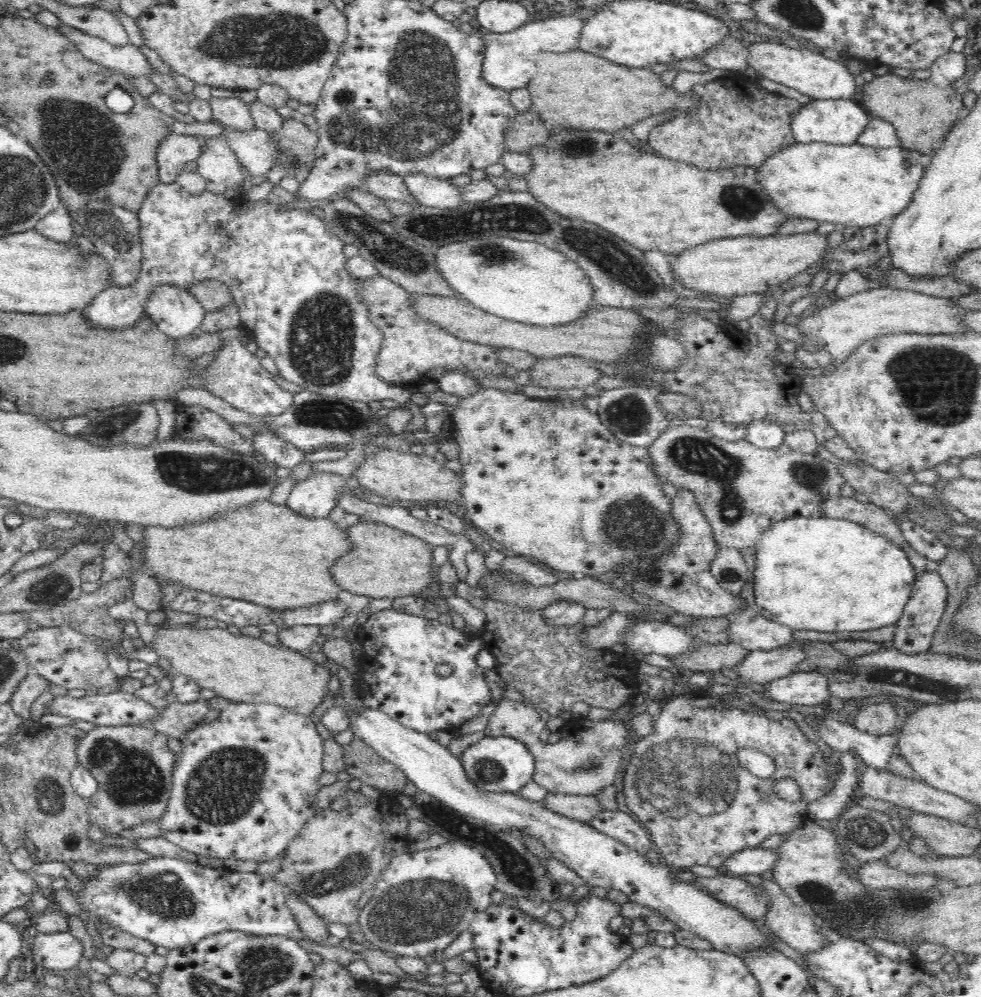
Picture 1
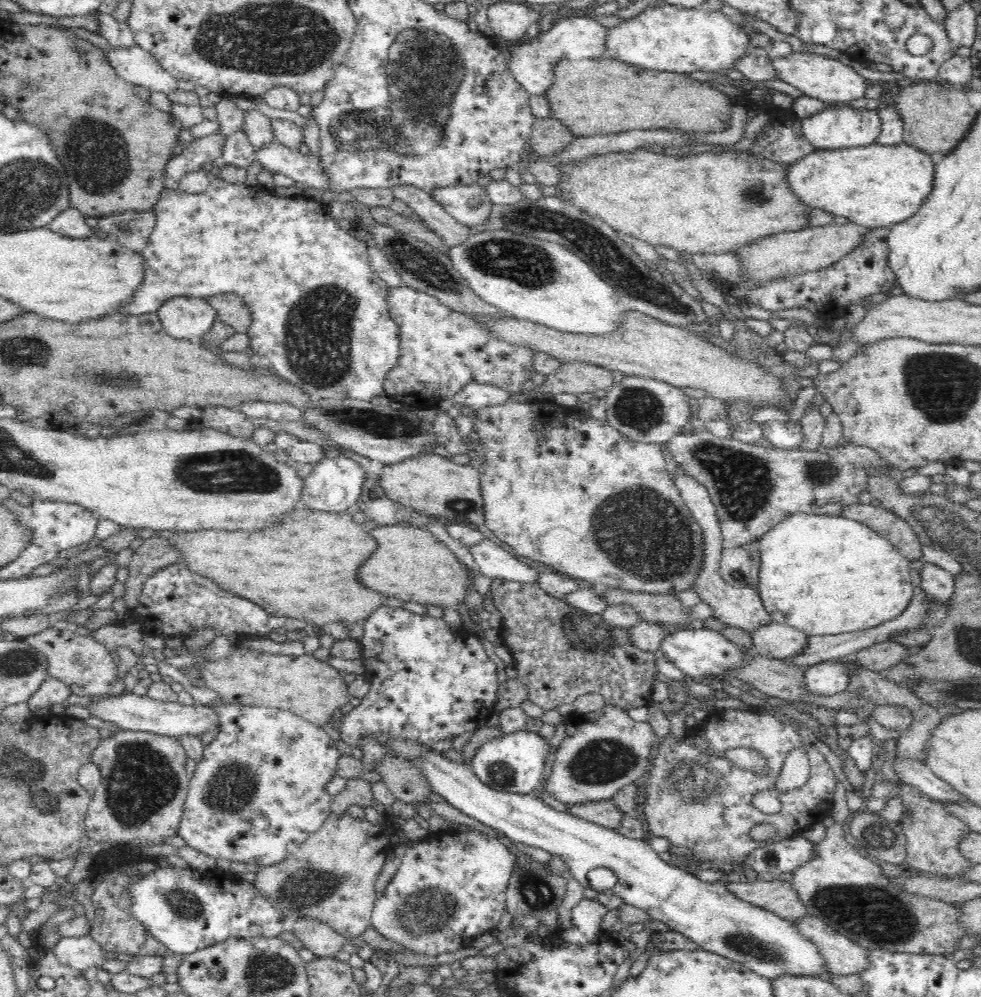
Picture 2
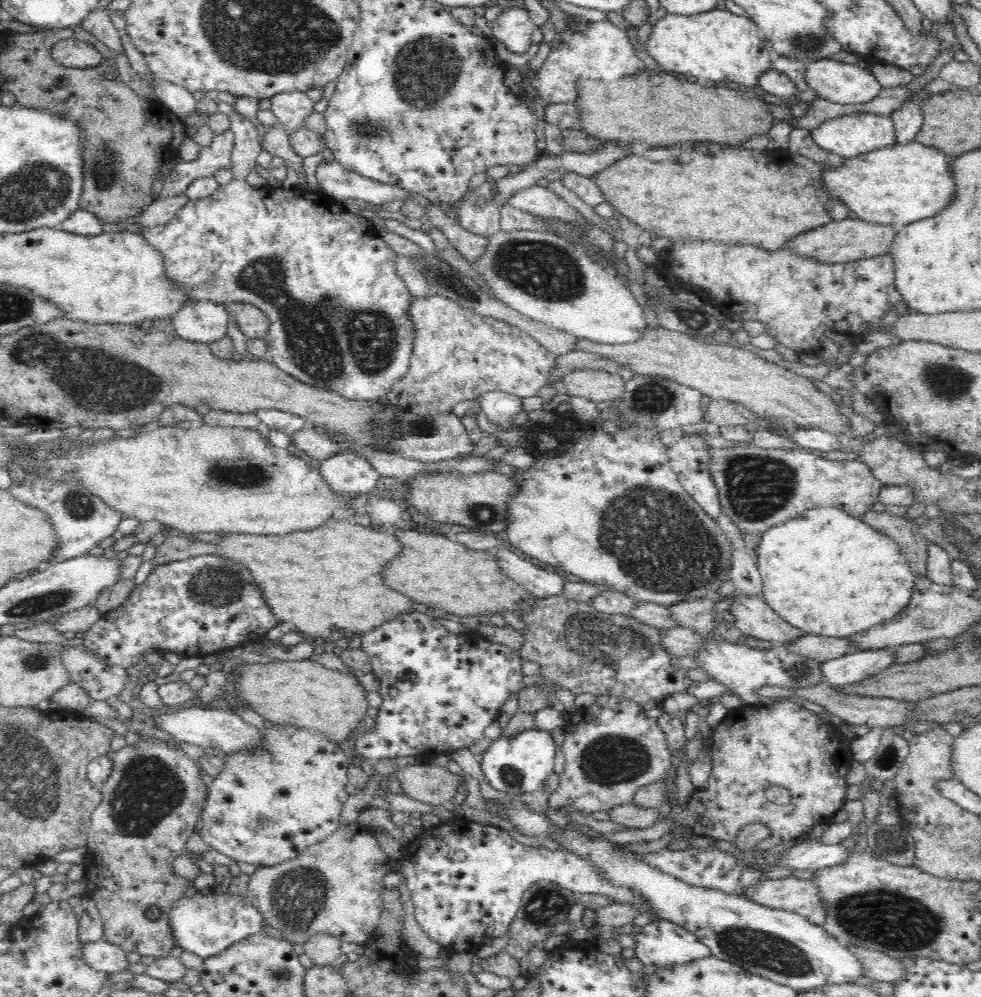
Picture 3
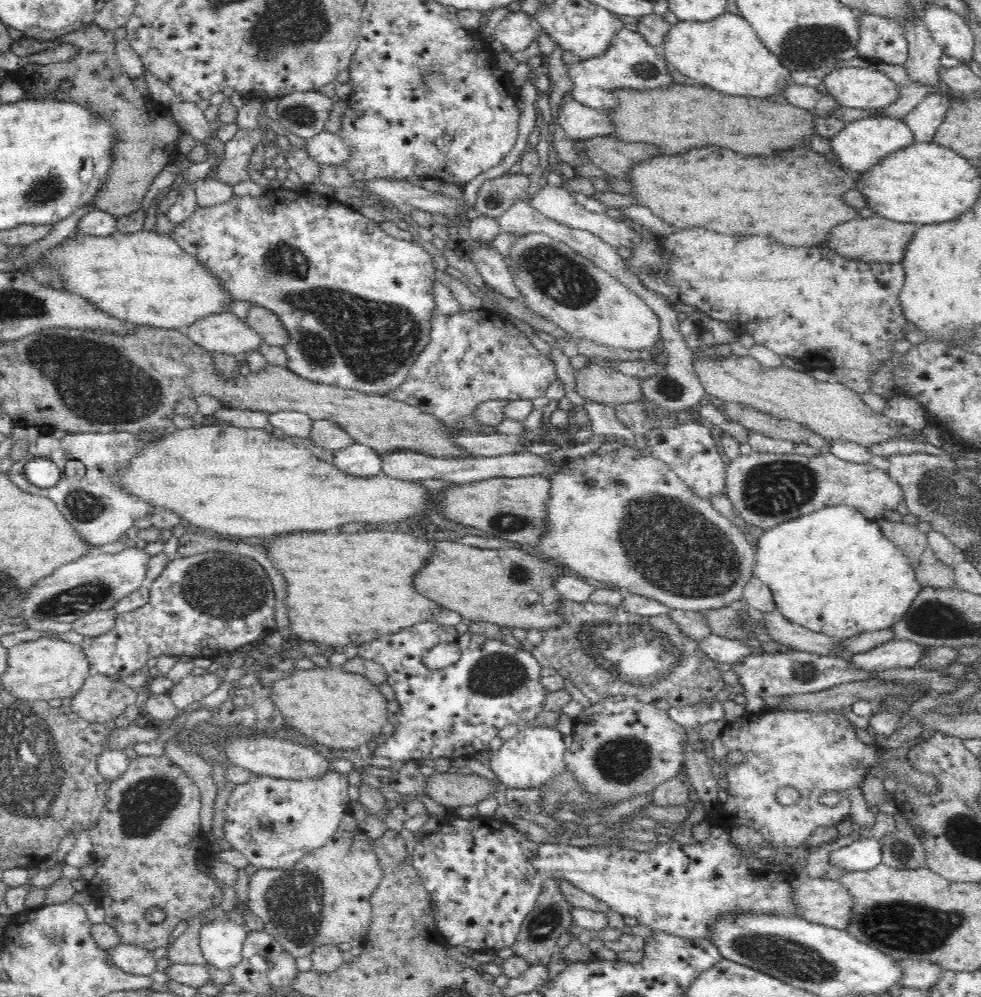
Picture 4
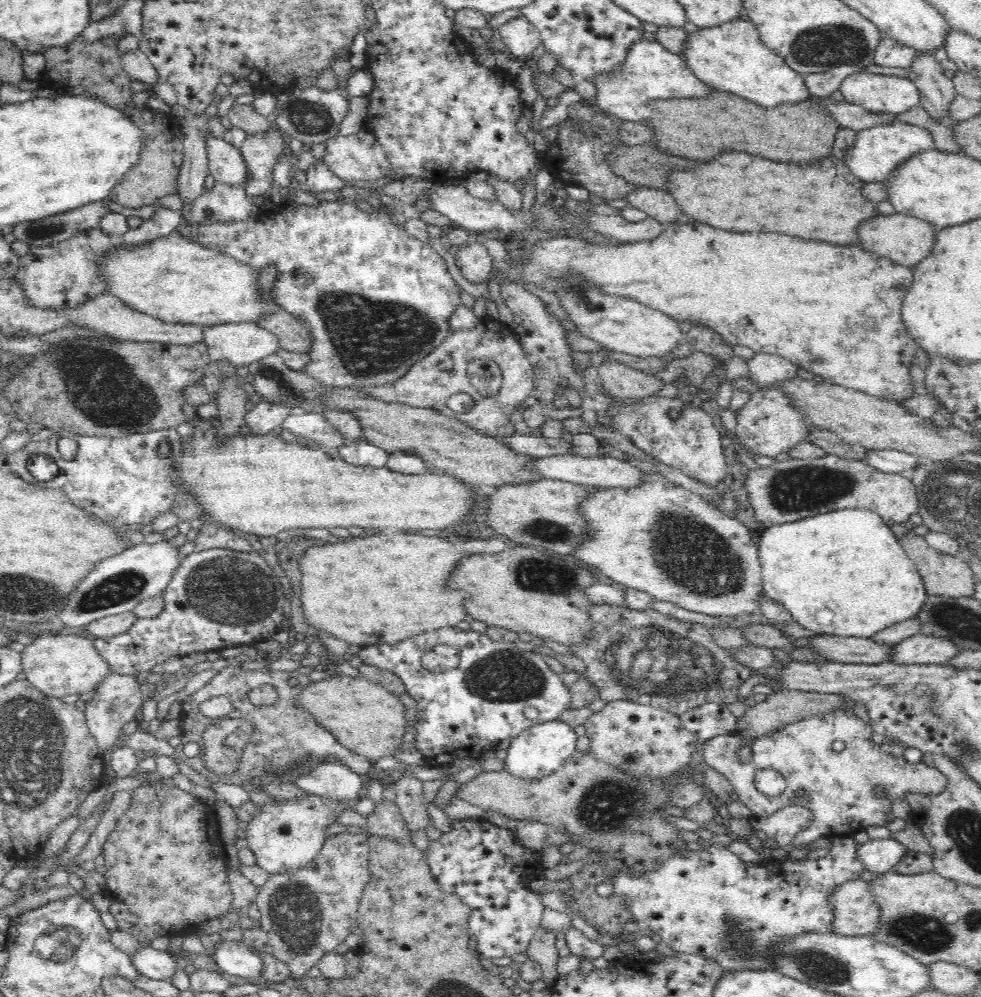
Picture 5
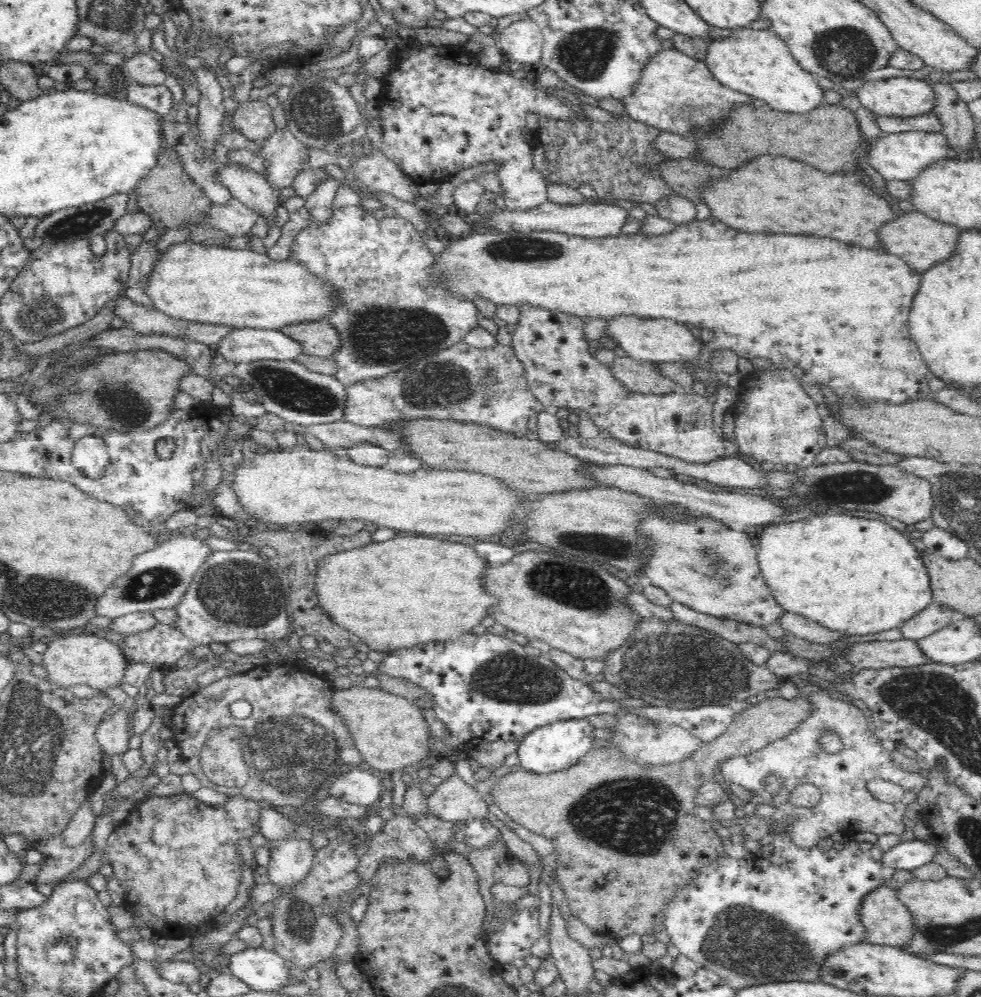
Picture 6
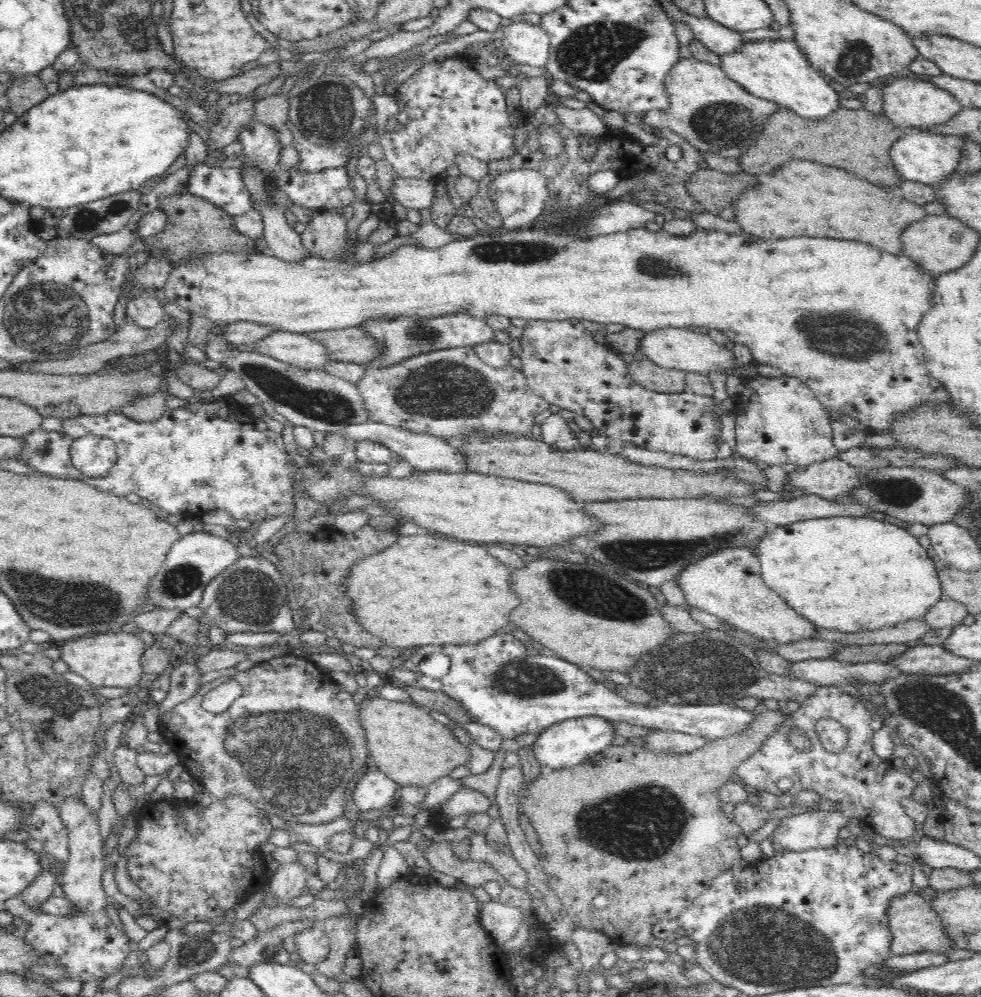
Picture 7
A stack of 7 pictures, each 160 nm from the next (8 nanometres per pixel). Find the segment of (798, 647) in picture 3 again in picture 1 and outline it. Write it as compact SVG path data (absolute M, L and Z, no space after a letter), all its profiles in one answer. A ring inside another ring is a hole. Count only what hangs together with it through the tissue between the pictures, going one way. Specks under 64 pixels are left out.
M747 609L731 619L728 633L732 643L741 644L748 650L774 650L794 641L794 630L767 620L756 609Z

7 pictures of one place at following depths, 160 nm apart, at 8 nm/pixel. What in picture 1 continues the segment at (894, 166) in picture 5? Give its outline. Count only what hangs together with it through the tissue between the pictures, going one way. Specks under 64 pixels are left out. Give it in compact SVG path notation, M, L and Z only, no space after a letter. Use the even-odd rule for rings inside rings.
M812 99L808 104L803 104L802 110L792 118L792 129L796 141L801 144L852 145L857 143L871 117L854 99Z

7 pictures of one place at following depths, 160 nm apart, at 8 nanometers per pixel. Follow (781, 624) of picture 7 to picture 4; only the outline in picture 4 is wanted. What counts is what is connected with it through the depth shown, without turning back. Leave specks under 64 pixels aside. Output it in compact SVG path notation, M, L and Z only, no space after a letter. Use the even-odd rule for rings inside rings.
M640 437L637 448L625 445L624 448L618 448L618 450L614 450L605 456L592 452L583 457L572 459L570 468L566 468L564 473L559 473L556 477L551 478L551 496L553 497L550 506L551 512L549 512L551 514L549 517L551 526L548 529L548 534L543 539L543 544L536 547L536 550L544 554L546 559L552 560L559 566L568 568L582 577L604 582L612 589L616 588L624 592L656 599L658 602L670 606L673 610L706 613L707 611L728 609L733 606L739 607L740 600L744 598L744 590L746 590L748 582L752 580L752 576L755 576L754 566L757 563L756 552L754 552L756 548L752 548L752 544L748 542L746 529L736 526L732 518L722 516L712 506L710 500L701 498L692 488L688 487L688 484L683 482L667 464L651 454L651 450L645 446L645 443L641 440L642 438Z

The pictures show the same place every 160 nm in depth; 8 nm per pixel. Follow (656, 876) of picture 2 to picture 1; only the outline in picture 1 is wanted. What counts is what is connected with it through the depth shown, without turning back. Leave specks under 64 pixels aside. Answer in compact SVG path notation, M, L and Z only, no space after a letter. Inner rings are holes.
M364 708L362 712L351 712L351 710L348 709L348 713L350 713L350 729L353 732L354 737L358 737L362 739L364 742L368 743L370 747L372 747L380 756L383 758L386 758L389 762L392 762L395 766L400 767L405 773L406 776L410 780L412 780L412 784L414 784L420 791L425 792L426 794L430 794L430 796L434 796L434 798L437 798L440 800L440 802L443 802L446 806L449 806L452 808L452 810L455 810L457 813L463 814L464 816L468 816L470 818L473 818L473 820L476 820L478 822L481 822L481 824L488 825L488 826L495 826L496 829L501 830L501 832L510 834L521 834L521 836L531 836L532 838L535 838L537 842L541 842L541 845L553 856L554 859L560 860L564 866L568 866L570 870L574 870L576 872L577 876L582 878L582 882L584 882L584 887L587 886L588 888L595 887L596 888L606 888L608 891L610 889L612 890L619 890L620 893L624 894L624 896L628 897L628 900L630 902L636 902L636 904L642 904L642 906L646 906L646 908L650 908L650 910L654 910L654 912L658 912L660 916L664 916L666 920L670 920L676 928L680 928L680 930L688 930L688 932L692 932L692 934L696 934L698 938L702 938L702 940L706 940L706 942L710 942L712 944L712 948L714 950L718 950L725 954L732 954L736 957L748 957L749 955L756 955L756 957L759 956L762 957L765 953L778 953L778 950L782 950L782 948L778 948L778 944L780 944L780 940L778 940L778 934L774 933L768 925L766 925L766 922L762 920L757 920L754 922L754 919L752 917L746 917L738 907L732 907L732 905L728 905L728 903L724 903L724 901L720 901L720 899L714 897L708 889L704 889L704 887L698 887L696 883L692 883L692 881L684 882L684 880L680 880L680 878L676 878L676 873L672 872L672 870L668 870L666 866L656 866L656 864L652 864L648 858L640 851L634 849L634 847L630 847L626 845L626 843L620 842L620 839L612 838L610 835L604 834L604 831L598 831L590 825L590 823L582 822L578 819L570 818L566 815L561 815L560 813L557 813L556 811L548 809L548 807L544 806L544 803L542 801L536 802L534 800L528 800L520 793L499 793L499 792L492 792L484 789L483 786L478 786L470 777L468 777L468 773L466 773L466 769L464 769L464 764L462 763L462 760L459 760L454 756L454 754L451 754L448 749L444 745L440 745L437 741L432 740L432 738L428 737L426 733L416 732L416 730L412 730L410 728L406 728L405 726L402 726L399 722L396 722L393 720L393 718L390 718L387 714L384 714L383 712L380 712L379 710L370 710L369 708Z

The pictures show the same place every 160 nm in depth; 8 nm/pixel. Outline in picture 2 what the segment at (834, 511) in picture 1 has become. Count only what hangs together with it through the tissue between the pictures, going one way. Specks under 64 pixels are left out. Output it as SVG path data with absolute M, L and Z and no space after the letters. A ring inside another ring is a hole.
M851 505L842 514L845 518L864 523L886 538L909 561L920 561L923 544L906 520L881 506Z

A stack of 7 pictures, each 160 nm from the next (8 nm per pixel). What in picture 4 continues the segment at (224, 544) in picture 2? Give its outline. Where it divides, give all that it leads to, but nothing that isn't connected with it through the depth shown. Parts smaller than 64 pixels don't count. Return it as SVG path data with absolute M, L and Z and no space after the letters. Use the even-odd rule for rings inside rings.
M367 527L354 534L332 529L324 532L324 534L320 534L320 532L316 532L316 534L306 534L306 536L302 536L302 534L292 534L292 536L286 536L284 540L278 540L274 546L268 546L266 548L267 550L272 548L270 554L272 554L274 562L276 562L276 568L286 576L284 580L288 580L288 582L286 582L286 584L288 584L288 586L286 586L286 592L290 592L290 594L286 594L284 604L286 604L286 608L288 609L287 613L290 620L290 628L301 638L302 642L324 642L324 644L342 642L343 646L346 646L346 644L359 645L364 642L372 642L372 640L376 640L376 638L388 637L388 634L398 634L398 632L403 629L410 629L412 626L417 626L421 623L436 621L436 616L442 612L443 606L440 603L426 598L426 595L420 594L420 592L412 586L414 580L416 580L416 574L418 574L422 568L426 568L428 562L431 562L430 558L435 556L434 552L436 552L437 544L434 544L434 540L418 540L416 536L399 530L379 531L374 527Z

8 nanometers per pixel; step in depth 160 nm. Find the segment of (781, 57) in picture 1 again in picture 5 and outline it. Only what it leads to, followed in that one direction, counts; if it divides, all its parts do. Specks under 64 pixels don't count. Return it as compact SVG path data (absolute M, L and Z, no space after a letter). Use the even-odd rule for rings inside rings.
M859 71L844 78L840 92L846 102L880 113L904 114L921 105L920 91L908 76Z

